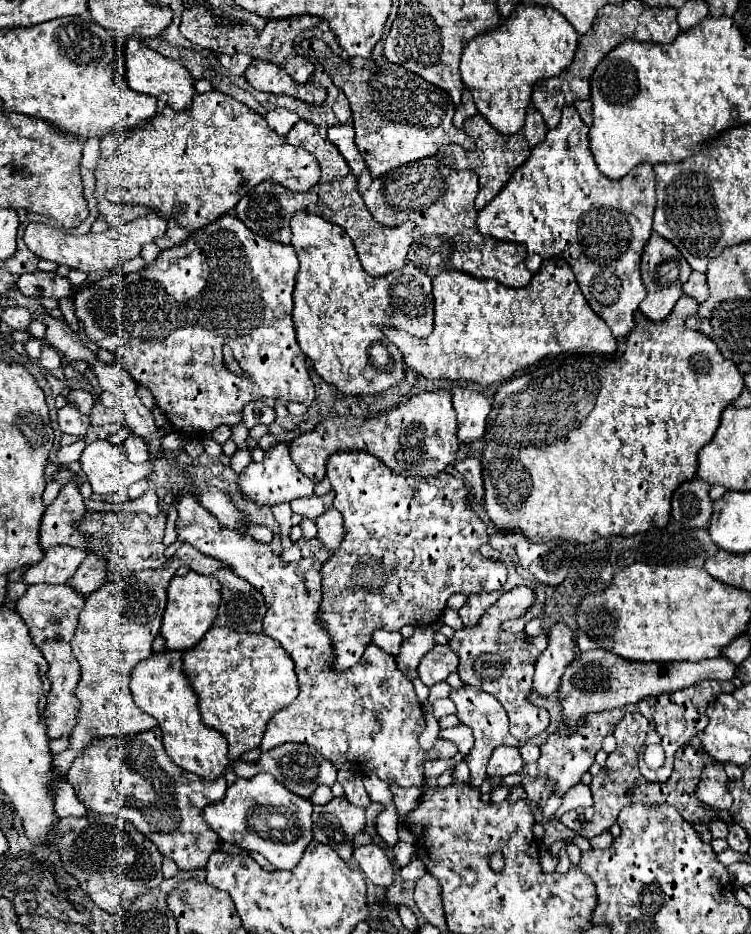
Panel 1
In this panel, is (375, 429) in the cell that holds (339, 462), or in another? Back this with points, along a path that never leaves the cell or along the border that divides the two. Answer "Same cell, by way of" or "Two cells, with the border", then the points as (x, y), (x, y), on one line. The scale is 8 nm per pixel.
Two cells, with the border (326, 477), (326, 467), (329, 458), (335, 452), (353, 450), (366, 450), (369, 454), (379, 458), (394, 473), (407, 477)

